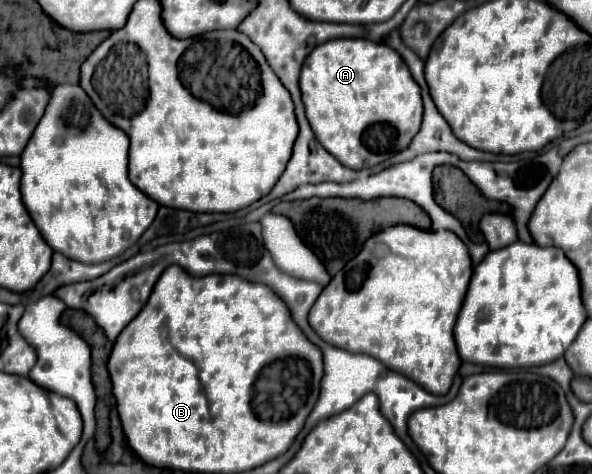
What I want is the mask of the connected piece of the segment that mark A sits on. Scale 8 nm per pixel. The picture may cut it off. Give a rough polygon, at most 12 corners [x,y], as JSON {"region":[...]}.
{"region":[[318,44],[302,102],[360,170],[420,130],[420,86],[388,44]]}

